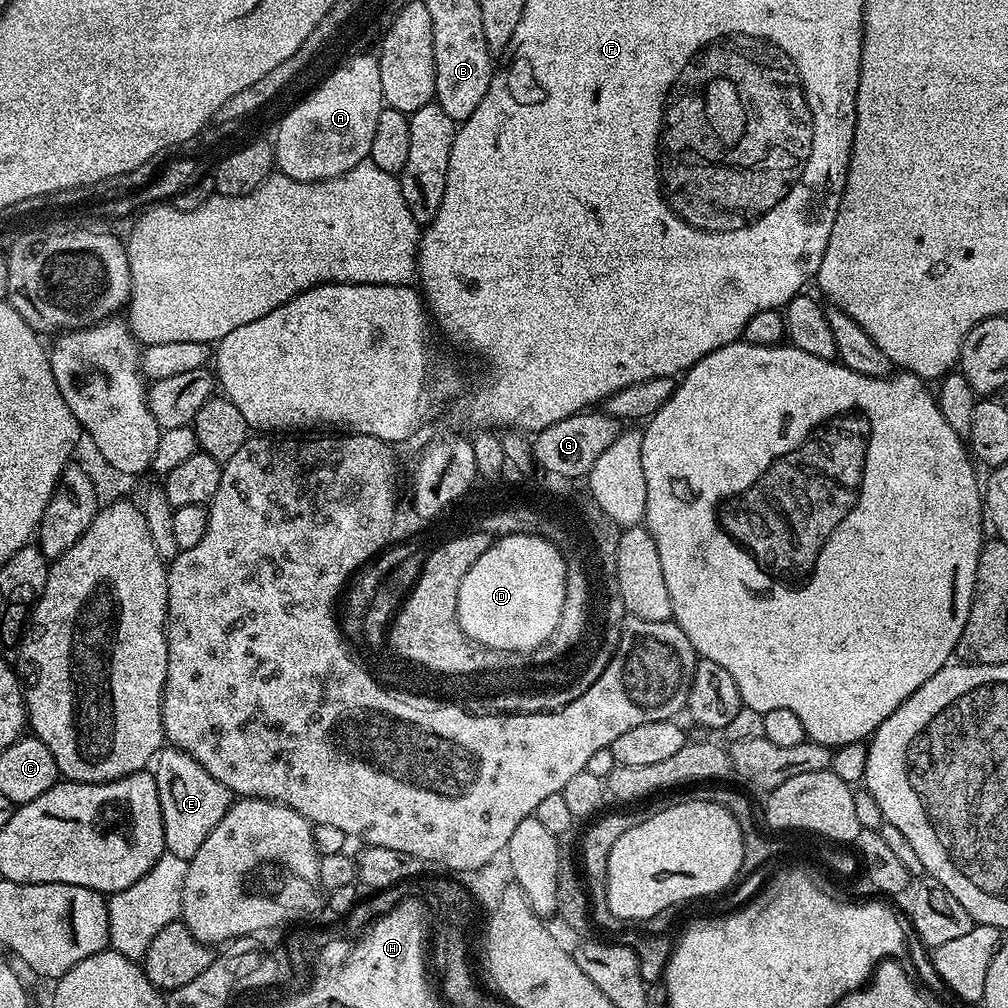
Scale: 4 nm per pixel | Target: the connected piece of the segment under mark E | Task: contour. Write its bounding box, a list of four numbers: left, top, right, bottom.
[154,746,234,861]

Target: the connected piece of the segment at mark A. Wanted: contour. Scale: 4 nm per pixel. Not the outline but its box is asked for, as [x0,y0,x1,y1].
[274,54,385,184]

